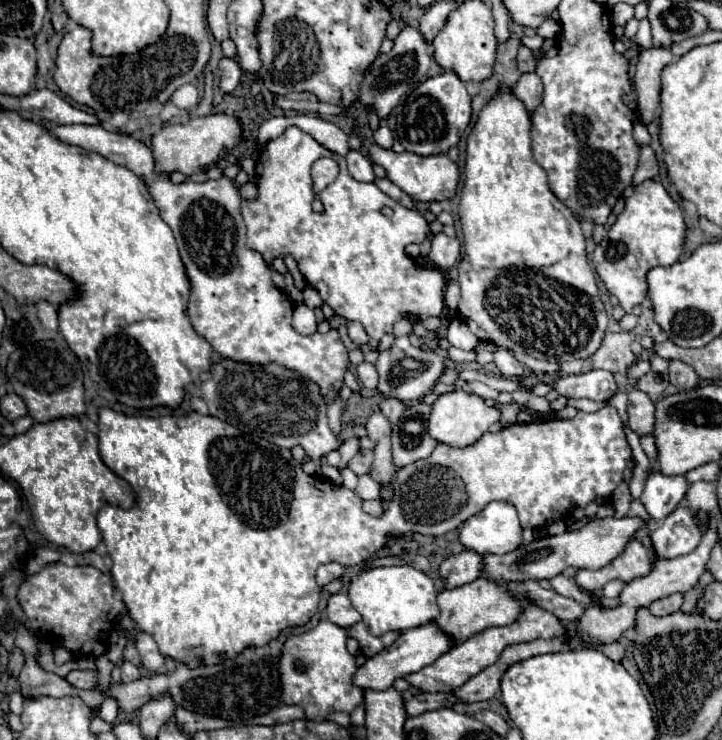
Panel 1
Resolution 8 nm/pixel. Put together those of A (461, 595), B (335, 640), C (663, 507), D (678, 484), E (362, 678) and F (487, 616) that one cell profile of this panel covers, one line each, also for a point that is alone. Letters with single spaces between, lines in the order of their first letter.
A F
B
C D
E

